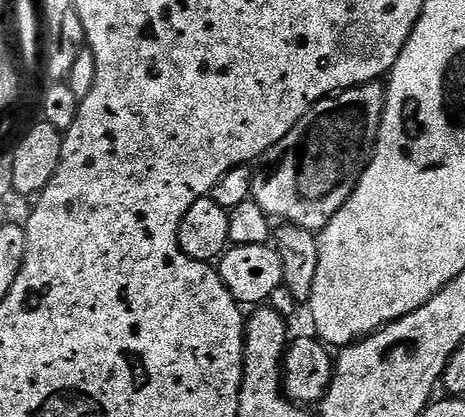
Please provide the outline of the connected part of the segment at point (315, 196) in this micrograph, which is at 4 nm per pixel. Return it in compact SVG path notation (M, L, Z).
M383 82L362 83L359 87L350 87L329 95L310 107L294 125L294 129L290 129L290 133L278 141L278 145L260 156L258 166L252 172L251 199L273 220L293 223L313 233L323 231L334 213L342 209L350 193L354 193L362 173L372 159L372 148L376 145L380 122L384 116L385 94Z

